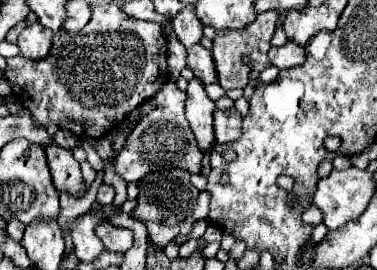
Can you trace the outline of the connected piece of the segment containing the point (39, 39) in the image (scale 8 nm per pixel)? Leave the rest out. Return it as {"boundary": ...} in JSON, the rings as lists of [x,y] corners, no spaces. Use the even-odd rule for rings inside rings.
{"boundary":[[[35,21],[33,25],[27,25],[23,29],[17,45],[27,59],[45,59],[51,49],[51,39],[53,31],[45,29],[39,21]]]}

